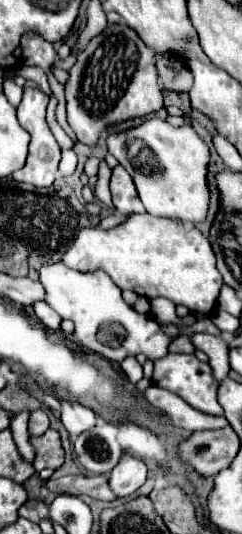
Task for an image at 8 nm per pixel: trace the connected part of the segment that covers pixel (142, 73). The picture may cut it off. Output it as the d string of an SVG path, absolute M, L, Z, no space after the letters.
M107 24L107 32L97 34L69 70L65 98L67 122L77 140L89 146L97 142L105 126L161 110L163 94L153 50L127 24Z

